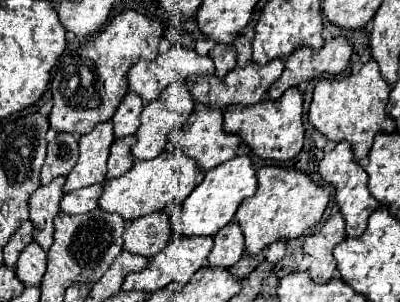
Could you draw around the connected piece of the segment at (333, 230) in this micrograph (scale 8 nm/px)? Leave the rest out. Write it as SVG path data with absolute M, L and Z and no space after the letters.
M333 213L327 217L327 221L313 233L305 237L303 249L313 257L313 263L309 267L311 277L317 283L325 283L333 277L337 263L333 257L333 247L345 239L345 219L341 213Z

